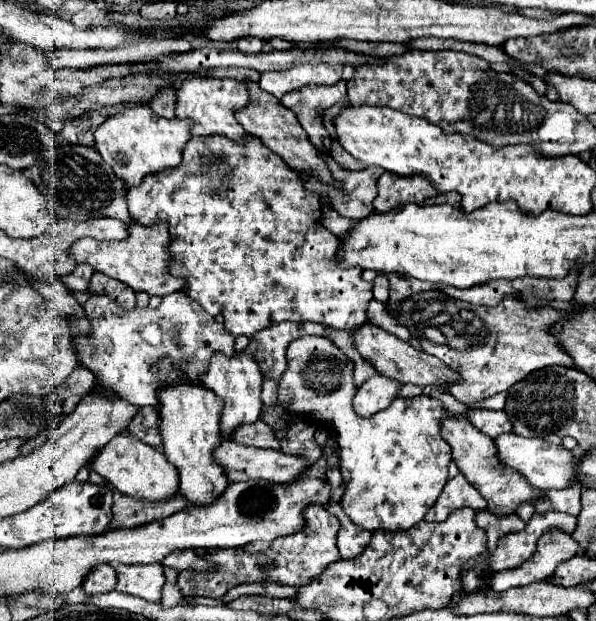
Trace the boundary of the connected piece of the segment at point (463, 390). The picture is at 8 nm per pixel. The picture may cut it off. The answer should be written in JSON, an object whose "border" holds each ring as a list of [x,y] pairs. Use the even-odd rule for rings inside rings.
{"border":[[[504,299],[496,307],[476,307],[476,315],[486,323],[490,335],[484,345],[470,347],[466,351],[450,349],[448,345],[436,345],[428,339],[422,339],[422,349],[440,361],[444,361],[450,369],[460,373],[462,383],[452,387],[452,397],[460,403],[476,403],[496,393],[510,389],[514,383],[522,381],[532,371],[544,367],[576,367],[570,361],[570,355],[558,345],[552,327],[560,319],[566,319],[564,311],[556,311],[552,307],[544,307],[538,311],[526,311],[524,303],[518,299]]]}

